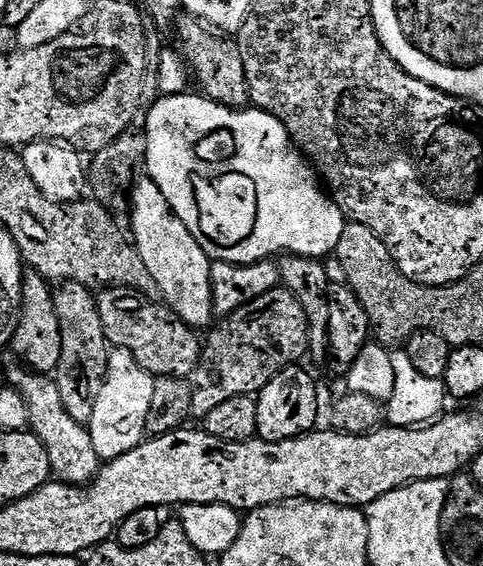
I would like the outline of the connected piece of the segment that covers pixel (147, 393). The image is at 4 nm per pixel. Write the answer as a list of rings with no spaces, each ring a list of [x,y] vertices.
[[[113,348],[106,362],[106,376],[95,401],[94,413],[87,425],[99,459],[108,462],[119,458],[146,439],[147,410],[151,410],[154,394],[155,377],[135,362],[135,354],[131,354],[131,350]]]

